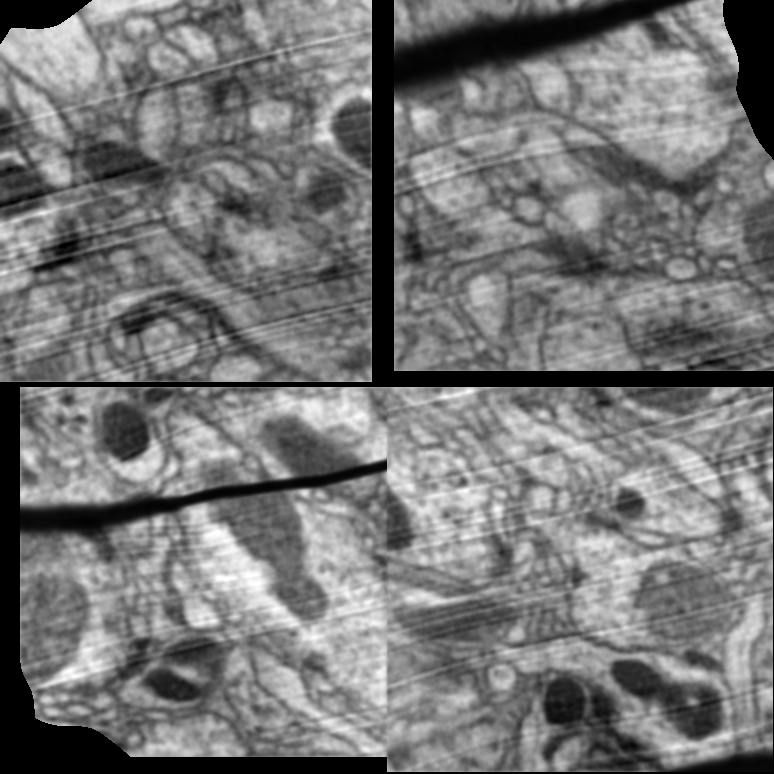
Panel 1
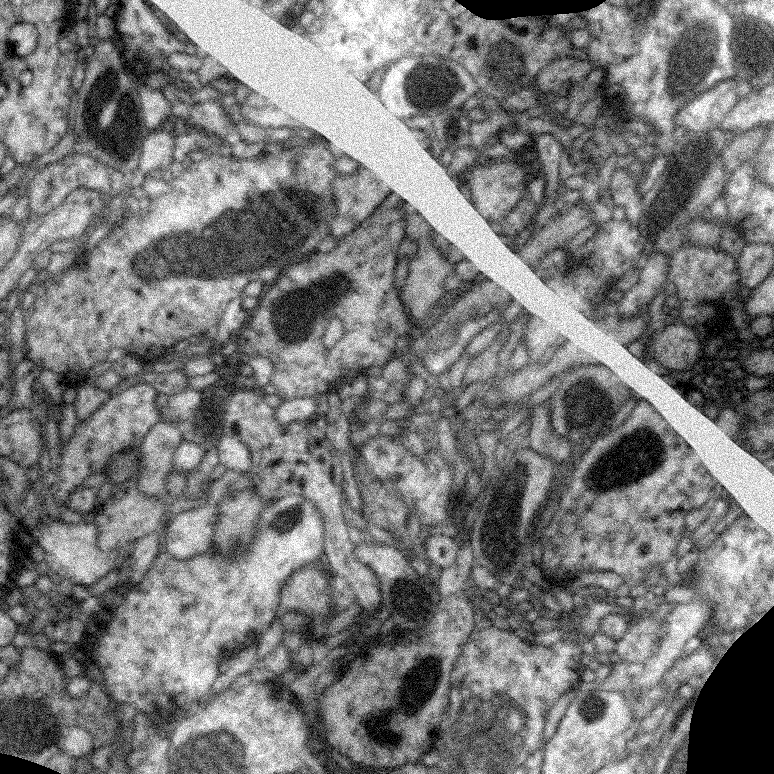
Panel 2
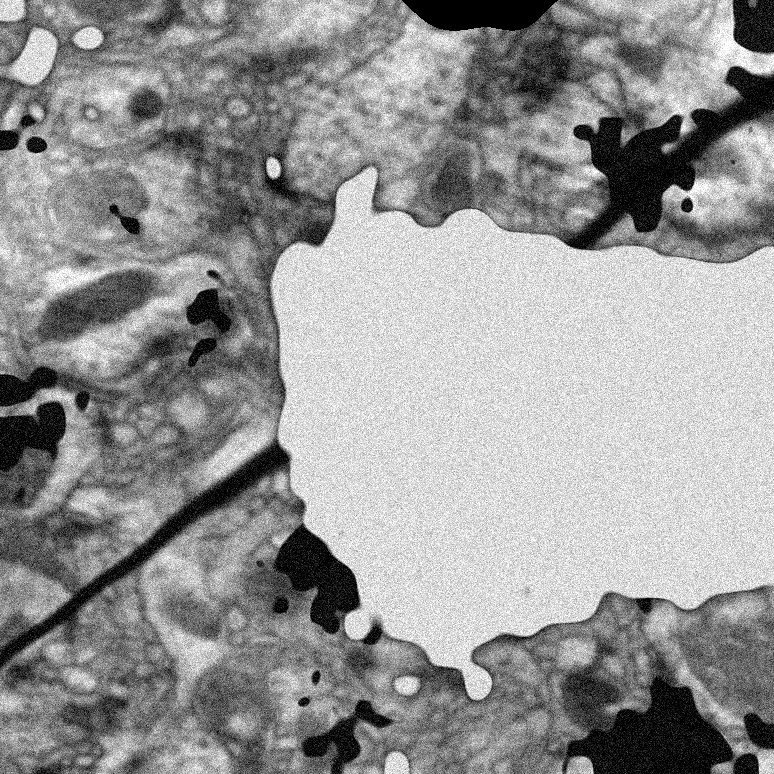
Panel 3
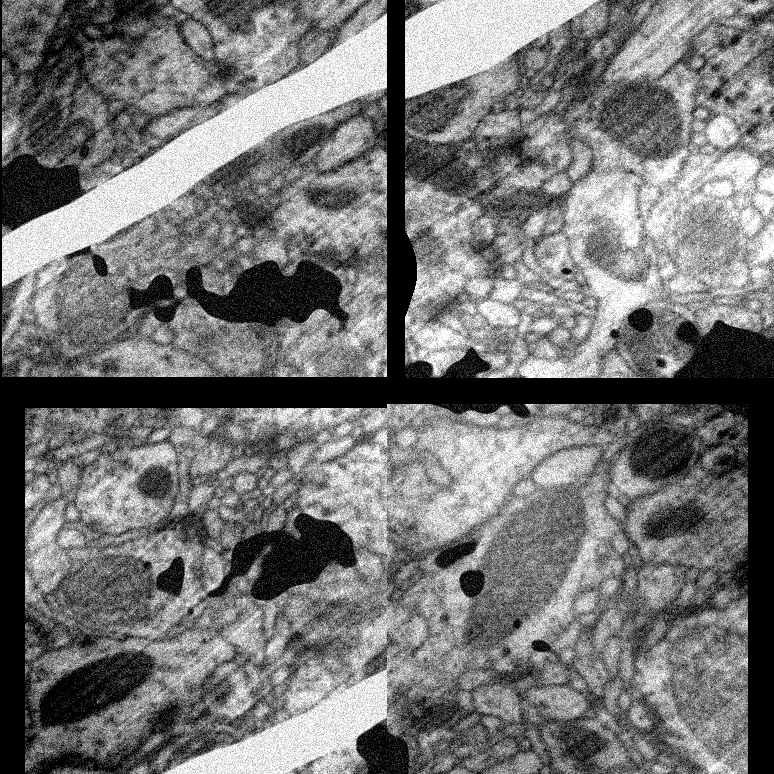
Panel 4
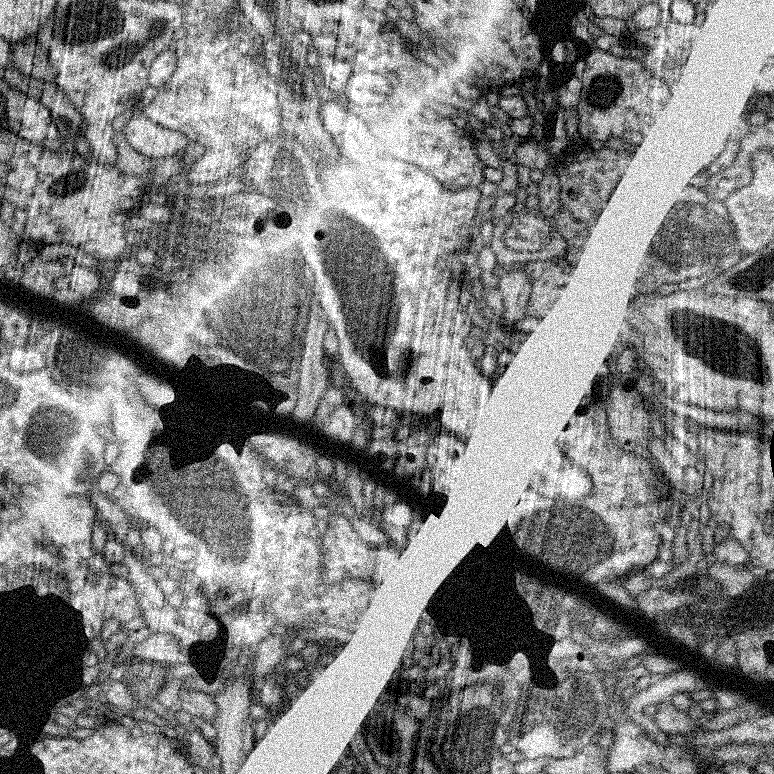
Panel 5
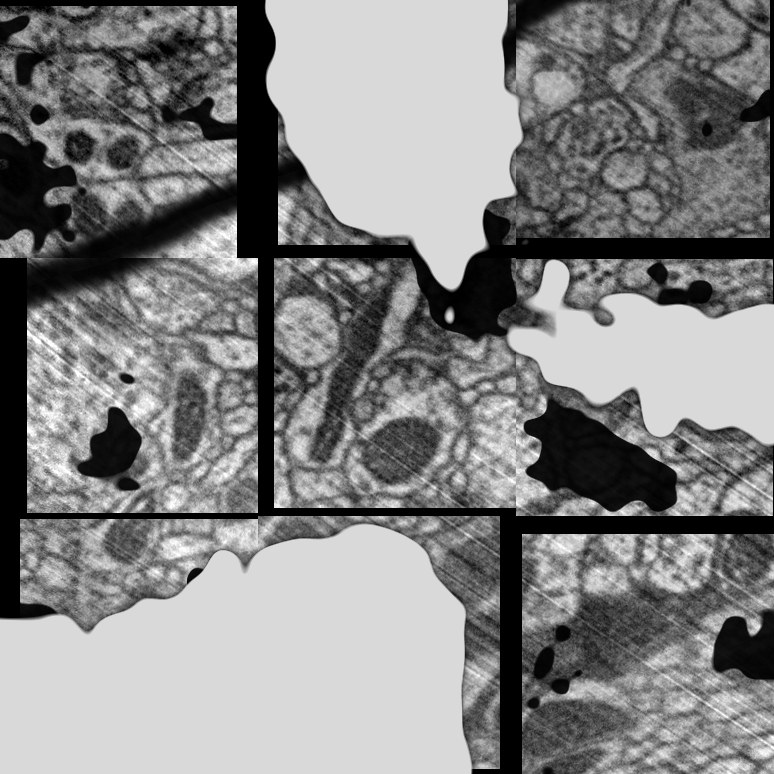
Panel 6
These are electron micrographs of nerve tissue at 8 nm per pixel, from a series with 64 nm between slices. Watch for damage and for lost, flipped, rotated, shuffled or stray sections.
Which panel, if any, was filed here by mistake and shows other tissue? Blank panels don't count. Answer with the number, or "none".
6

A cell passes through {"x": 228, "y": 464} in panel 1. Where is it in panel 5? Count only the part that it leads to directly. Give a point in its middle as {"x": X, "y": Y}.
{"x": 161, "y": 392}

